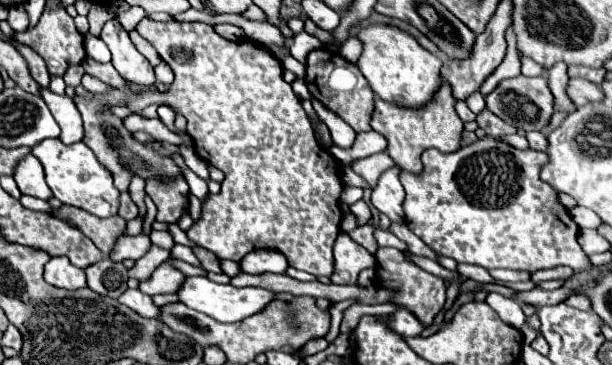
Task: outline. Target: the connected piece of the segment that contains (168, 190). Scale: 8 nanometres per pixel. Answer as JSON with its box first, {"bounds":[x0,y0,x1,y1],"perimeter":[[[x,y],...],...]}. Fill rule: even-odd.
{"bounds":[145,175,189,223],"perimeter":[[[177,175],[177,179],[171,179],[169,183],[159,183],[159,179],[145,179],[145,183],[147,195],[157,205],[157,221],[177,223],[189,195],[189,185],[185,177]]]}

